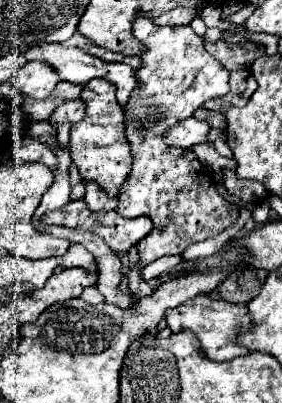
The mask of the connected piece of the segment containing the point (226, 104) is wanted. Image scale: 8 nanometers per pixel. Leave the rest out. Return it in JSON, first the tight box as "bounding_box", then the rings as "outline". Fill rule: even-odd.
{"bounding_box":[203,68,257,112],"outline":[[[249,68],[229,72],[229,86],[231,86],[229,94],[225,94],[221,98],[213,98],[213,100],[205,102],[203,106],[213,112],[227,112],[231,106],[245,106],[247,100],[251,98],[251,94],[257,90],[257,82]]]}

